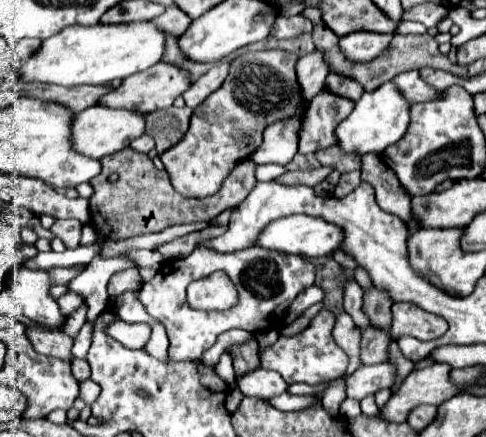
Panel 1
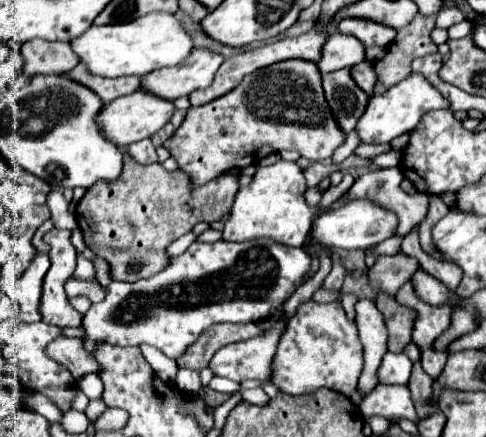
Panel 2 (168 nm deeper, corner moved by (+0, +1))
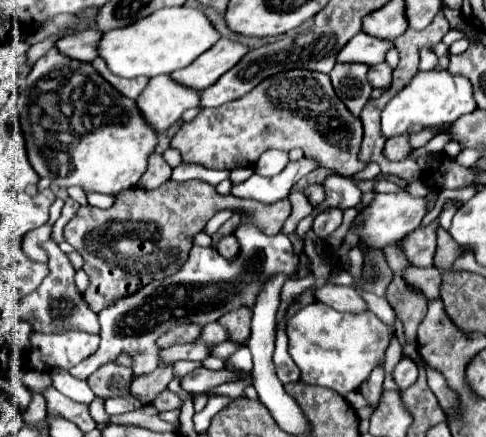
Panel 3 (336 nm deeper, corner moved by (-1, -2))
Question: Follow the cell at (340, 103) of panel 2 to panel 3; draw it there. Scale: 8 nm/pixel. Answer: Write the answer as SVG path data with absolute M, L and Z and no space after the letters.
M336 64L330 72L336 96L346 104L346 108L354 116L360 116L372 92L366 80L366 72L368 72L366 64Z

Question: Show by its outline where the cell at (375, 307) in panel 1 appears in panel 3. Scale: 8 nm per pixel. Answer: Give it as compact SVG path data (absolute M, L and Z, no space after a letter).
M434 220L426 228L416 228L414 232L410 232L400 240L400 248L406 260L410 262L410 266L416 268L432 266L432 258L436 250L436 228L438 228L438 220Z

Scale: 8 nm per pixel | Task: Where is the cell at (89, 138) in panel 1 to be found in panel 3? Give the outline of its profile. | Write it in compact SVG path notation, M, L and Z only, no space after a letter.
M154 76L136 98L138 110L154 132L168 130L188 108L200 106L200 94L176 84L170 76Z

